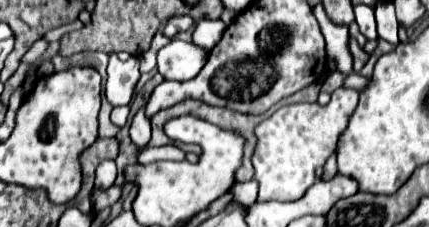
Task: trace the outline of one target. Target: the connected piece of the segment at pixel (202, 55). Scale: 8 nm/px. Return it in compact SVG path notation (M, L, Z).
M169 41L157 53L157 69L165 79L193 79L205 65L207 51L185 41Z

